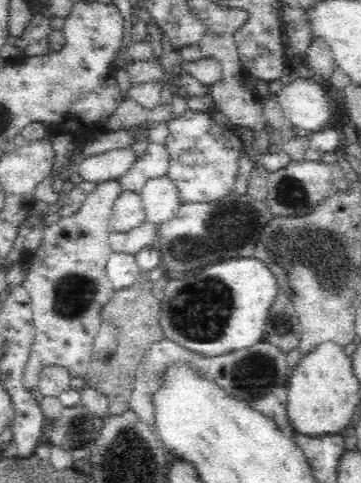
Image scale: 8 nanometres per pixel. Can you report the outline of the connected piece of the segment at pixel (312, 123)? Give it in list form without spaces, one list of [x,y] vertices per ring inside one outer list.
[[[297,79],[287,83],[276,99],[282,106],[287,123],[297,130],[307,130],[315,135],[327,127],[331,118],[326,88],[318,82]]]

